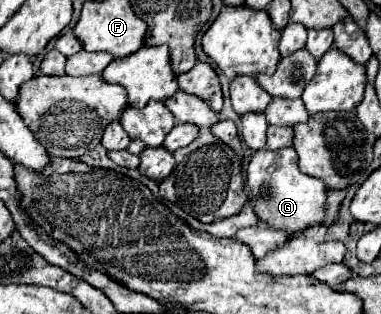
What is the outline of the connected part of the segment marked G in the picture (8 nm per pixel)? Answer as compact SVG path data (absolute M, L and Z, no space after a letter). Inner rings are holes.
M291 147L281 151L255 151L247 169L247 185L251 189L253 211L271 229L283 231L287 237L301 235L325 221L327 185L315 177L303 175L297 167L297 159L297 151Z

